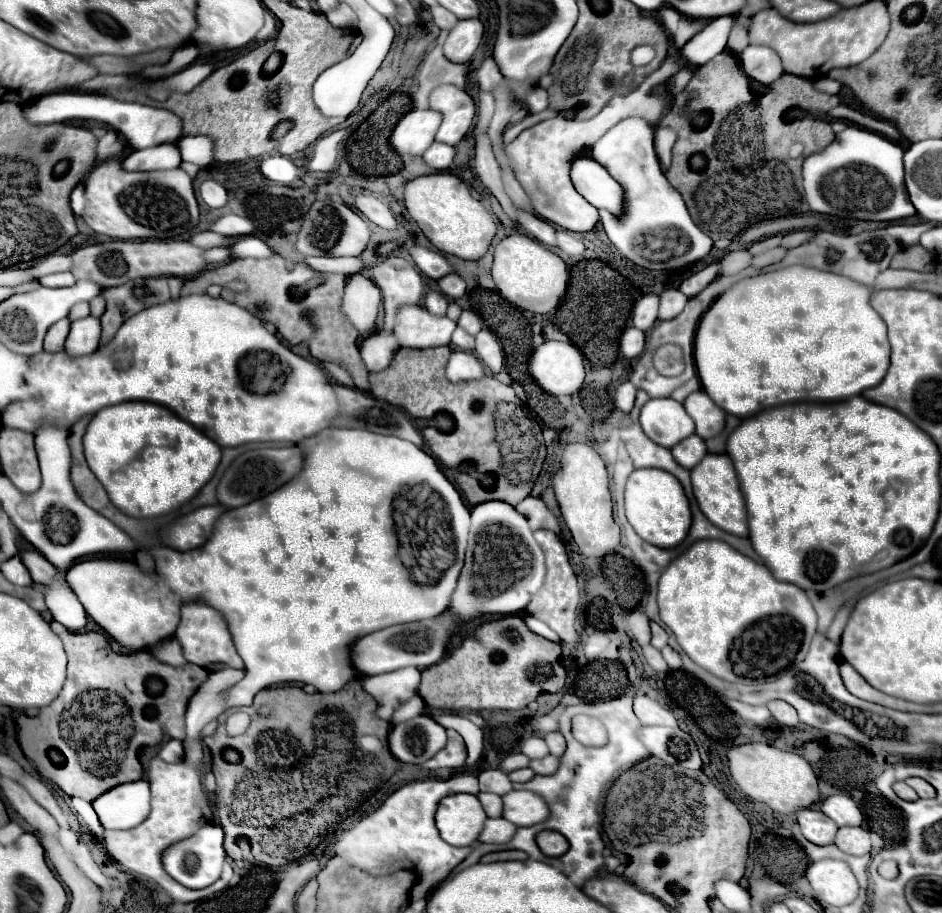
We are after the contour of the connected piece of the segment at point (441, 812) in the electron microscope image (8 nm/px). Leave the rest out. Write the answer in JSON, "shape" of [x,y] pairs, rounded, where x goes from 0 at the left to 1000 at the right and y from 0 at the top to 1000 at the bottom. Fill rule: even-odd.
{"shape":[[[502,870],[472,872],[462,892],[464,909],[479,927],[500,927],[513,909],[515,898],[517,894]]]}

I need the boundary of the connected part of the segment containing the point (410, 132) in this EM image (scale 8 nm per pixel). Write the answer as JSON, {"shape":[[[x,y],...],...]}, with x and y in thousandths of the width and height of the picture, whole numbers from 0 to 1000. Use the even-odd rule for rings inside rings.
{"shape":[[[436,120],[419,138],[415,158],[424,169],[447,171],[462,153],[468,127],[462,120]]]}

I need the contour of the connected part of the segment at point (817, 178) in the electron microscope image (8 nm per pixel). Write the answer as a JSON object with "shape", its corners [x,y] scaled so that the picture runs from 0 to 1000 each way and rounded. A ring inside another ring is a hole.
{"shape":[[[901,136],[872,166],[852,177],[855,219],[865,234],[910,241],[956,241],[971,234],[959,199],[959,162],[950,156]]]}

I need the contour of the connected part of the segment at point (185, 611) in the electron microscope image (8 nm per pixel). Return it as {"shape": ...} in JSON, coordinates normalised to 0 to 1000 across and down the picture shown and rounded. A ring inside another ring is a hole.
{"shape":[[[196,662],[192,666],[192,681],[188,686],[186,697],[194,708],[196,721],[209,729],[220,732],[226,727],[239,727],[243,732],[258,732],[258,723],[254,721],[249,708],[247,708],[239,679],[232,675],[232,670],[228,670],[226,666],[222,666],[218,662]]]}

